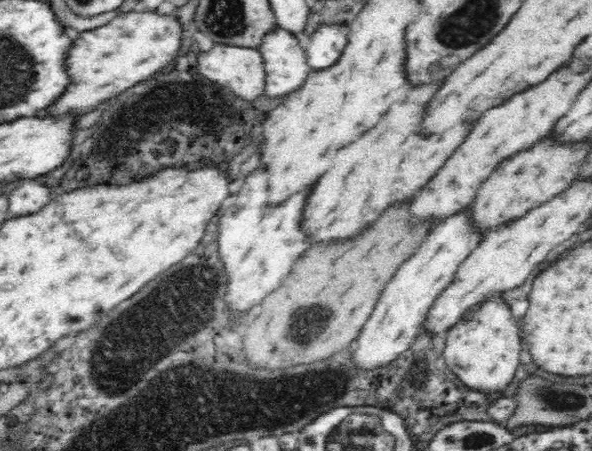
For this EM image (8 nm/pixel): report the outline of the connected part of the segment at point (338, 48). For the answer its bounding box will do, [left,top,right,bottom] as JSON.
[304,25,347,72]

